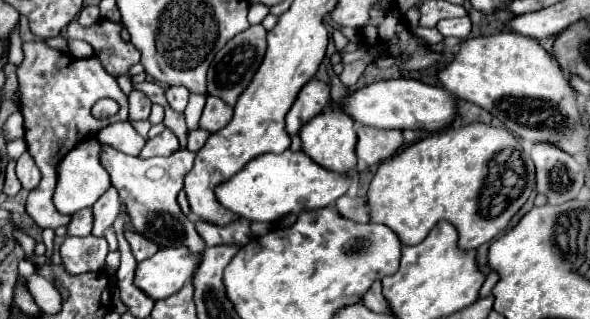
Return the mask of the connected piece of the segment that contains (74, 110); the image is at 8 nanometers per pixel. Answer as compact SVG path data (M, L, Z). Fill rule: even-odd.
M25 41L23 43L23 63L17 65L19 79L19 111L25 121L25 143L29 155L41 169L41 183L27 197L27 215L39 227L57 229L71 221L71 215L63 215L53 205L53 191L57 185L57 165L59 161L83 139L91 137L109 123L127 121L127 95L119 89L117 79L107 75L97 57L75 59L63 51L49 47L45 41ZM111 97L119 103L119 113L109 119L95 119L91 107L95 101Z

